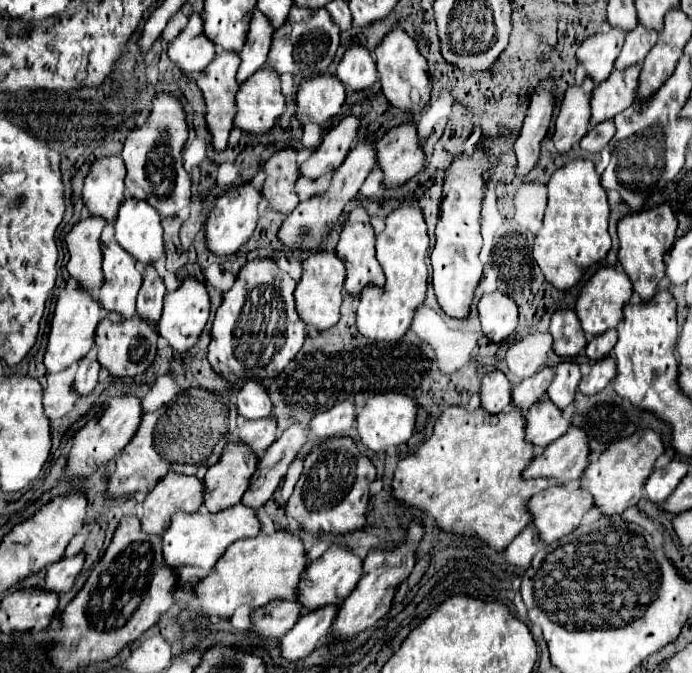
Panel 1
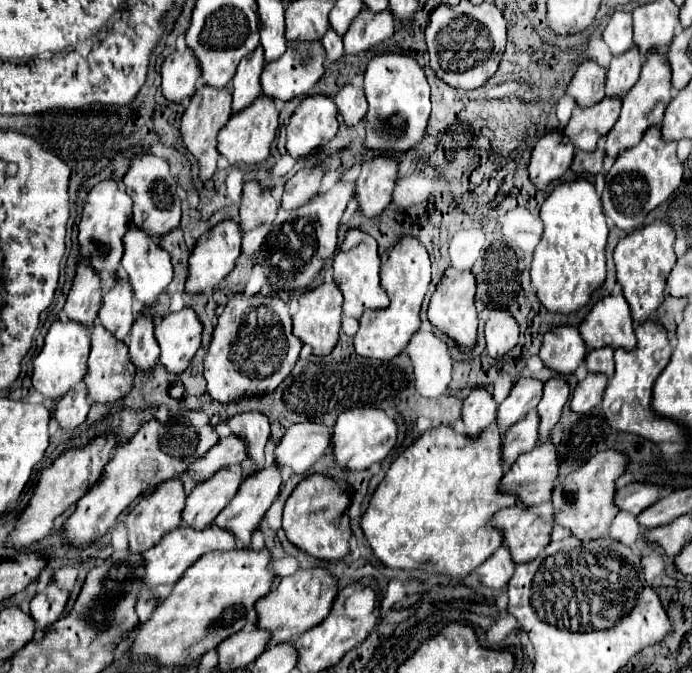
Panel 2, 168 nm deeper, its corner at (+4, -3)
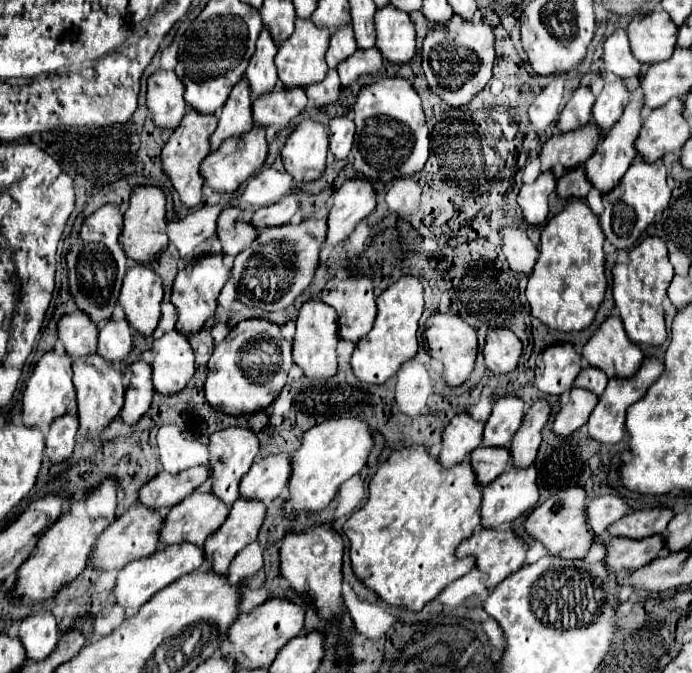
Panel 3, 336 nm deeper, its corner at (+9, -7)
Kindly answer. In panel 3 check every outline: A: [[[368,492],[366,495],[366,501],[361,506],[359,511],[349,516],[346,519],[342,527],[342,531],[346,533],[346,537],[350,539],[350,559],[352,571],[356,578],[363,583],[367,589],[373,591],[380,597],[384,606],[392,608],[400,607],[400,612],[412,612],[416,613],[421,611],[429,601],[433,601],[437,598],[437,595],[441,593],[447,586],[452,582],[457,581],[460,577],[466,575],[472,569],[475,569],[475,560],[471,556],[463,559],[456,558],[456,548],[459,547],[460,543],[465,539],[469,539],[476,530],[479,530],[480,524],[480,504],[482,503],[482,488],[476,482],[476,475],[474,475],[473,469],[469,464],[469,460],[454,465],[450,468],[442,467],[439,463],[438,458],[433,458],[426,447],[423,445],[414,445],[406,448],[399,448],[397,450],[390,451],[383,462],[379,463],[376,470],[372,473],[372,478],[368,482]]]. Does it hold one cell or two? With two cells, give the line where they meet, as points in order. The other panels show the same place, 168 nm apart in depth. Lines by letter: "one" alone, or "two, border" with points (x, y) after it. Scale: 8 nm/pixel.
A: one

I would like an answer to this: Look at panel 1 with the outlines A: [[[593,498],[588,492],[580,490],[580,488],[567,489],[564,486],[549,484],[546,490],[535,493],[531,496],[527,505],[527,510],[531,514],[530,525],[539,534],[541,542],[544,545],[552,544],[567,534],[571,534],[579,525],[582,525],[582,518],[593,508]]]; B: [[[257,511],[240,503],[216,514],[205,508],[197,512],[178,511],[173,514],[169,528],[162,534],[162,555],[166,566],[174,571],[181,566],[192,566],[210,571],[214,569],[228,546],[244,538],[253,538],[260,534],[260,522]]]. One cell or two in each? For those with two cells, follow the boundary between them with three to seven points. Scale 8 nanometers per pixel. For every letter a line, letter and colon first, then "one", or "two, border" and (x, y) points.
A: one
B: one

